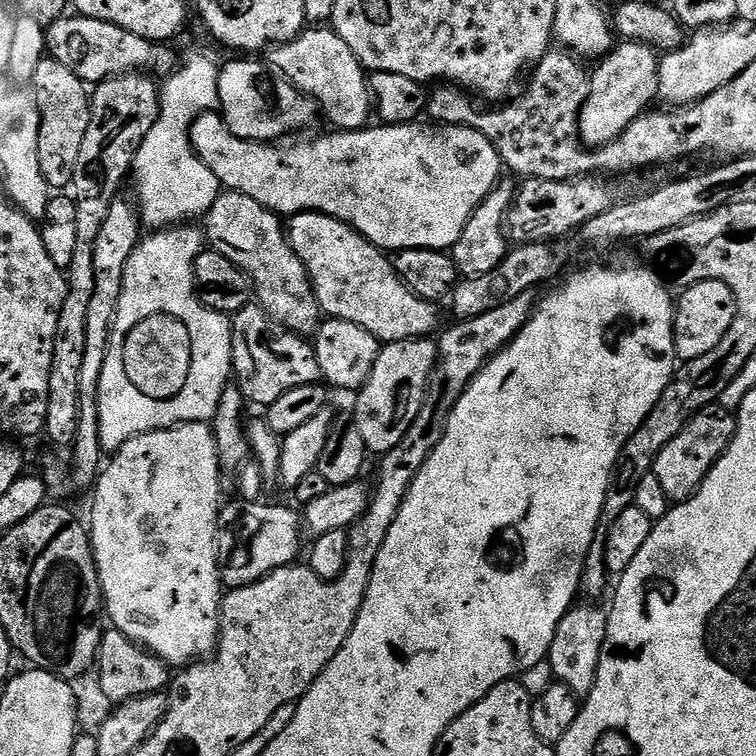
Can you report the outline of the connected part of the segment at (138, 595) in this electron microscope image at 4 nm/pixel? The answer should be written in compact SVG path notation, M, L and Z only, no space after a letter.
M186 422L175 424L172 428L163 428L147 432L141 436L130 438L111 457L112 460L103 465L94 485L92 496L92 524L90 535L92 538L92 553L96 559L96 569L100 579L100 589L104 592L104 607L111 627L116 628L126 638L136 644L141 644L148 651L153 652L159 660L169 666L187 666L201 658L207 657L216 647L216 638L220 634L220 601L222 599L222 585L220 571L216 561L216 520L220 516L222 499L220 500L220 459L216 453L216 439L208 424Z

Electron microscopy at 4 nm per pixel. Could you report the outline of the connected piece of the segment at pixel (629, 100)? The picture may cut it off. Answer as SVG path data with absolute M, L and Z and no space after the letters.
M620 42L591 73L590 94L580 111L580 143L585 148L601 148L614 142L627 130L630 122L644 115L648 104L657 99L660 56L648 44Z

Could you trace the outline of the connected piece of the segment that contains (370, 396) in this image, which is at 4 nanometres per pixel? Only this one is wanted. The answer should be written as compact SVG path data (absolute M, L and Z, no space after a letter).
M432 338L403 340L381 347L366 382L355 393L354 419L369 453L394 450L394 446L406 438L406 430L410 430L414 418L418 418L418 410L424 405L424 393L436 369L437 355L438 344Z

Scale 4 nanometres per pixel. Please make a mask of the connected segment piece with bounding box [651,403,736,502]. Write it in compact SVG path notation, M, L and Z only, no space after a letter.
M714 403L709 408L703 408L694 418L690 418L690 422L682 426L682 434L678 434L671 442L666 442L666 446L662 446L662 450L656 455L656 461L652 464L651 472L658 478L662 490L666 490L668 501L689 500L700 489L706 474L710 474L718 458L724 455L735 433L735 415Z

